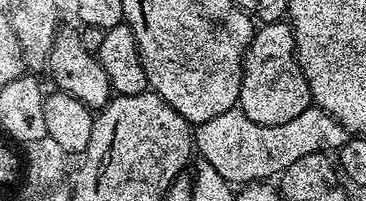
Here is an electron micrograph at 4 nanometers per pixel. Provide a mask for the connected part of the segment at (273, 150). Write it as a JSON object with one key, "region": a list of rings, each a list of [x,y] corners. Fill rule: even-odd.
{"region":[[[234,108],[223,112],[223,116],[196,123],[193,145],[200,161],[211,164],[223,180],[230,184],[248,184],[276,179],[302,156],[335,152],[350,136],[339,122],[316,108],[299,112],[299,116],[295,116],[295,120],[287,120],[287,124],[274,126],[255,124],[255,120],[247,120],[240,108]]]}

